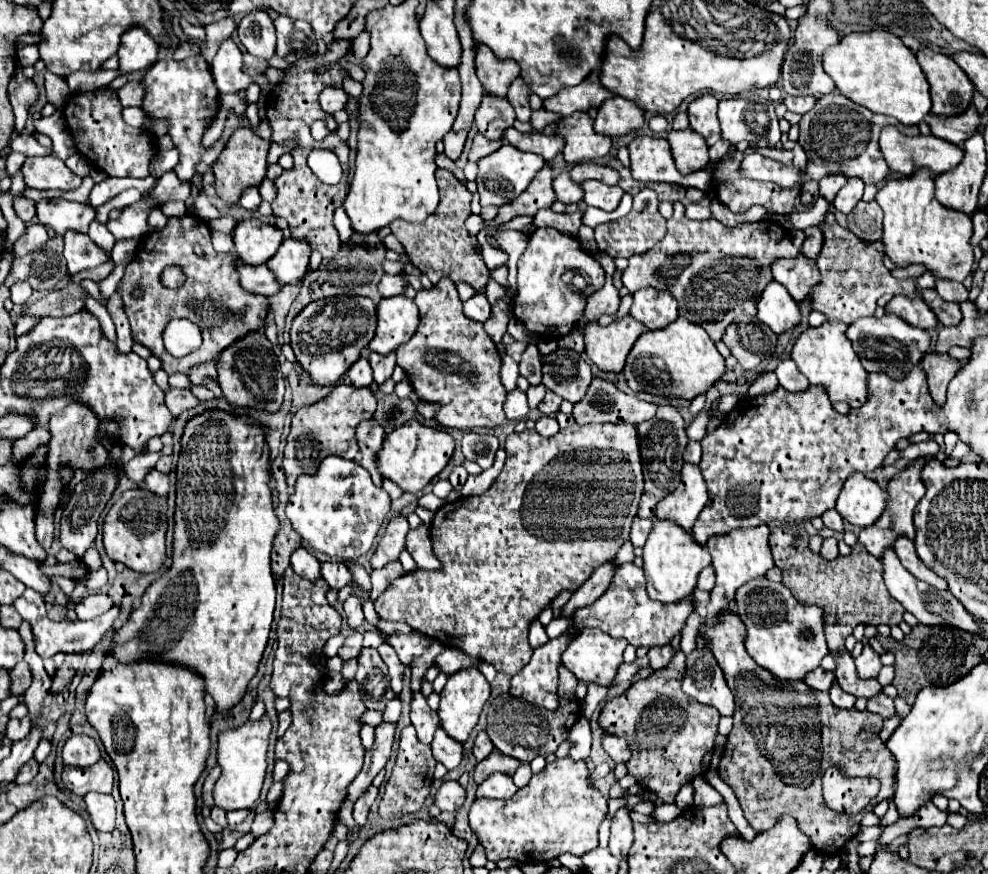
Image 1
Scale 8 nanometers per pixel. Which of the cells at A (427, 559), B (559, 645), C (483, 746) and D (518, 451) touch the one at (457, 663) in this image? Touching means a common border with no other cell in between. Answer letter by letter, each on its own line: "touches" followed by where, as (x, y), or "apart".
A: apart
B: apart
C: apart
D: touches (465, 652)

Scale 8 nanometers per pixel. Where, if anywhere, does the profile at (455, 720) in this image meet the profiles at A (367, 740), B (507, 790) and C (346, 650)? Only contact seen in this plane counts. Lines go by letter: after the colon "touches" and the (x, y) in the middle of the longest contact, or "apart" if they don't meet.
A: apart
B: apart
C: apart

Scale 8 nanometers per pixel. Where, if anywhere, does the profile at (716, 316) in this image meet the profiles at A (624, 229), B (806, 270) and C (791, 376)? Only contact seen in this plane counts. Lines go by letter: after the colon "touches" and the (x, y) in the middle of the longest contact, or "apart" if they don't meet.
A: touches (655, 245)
B: touches (778, 258)
C: apart

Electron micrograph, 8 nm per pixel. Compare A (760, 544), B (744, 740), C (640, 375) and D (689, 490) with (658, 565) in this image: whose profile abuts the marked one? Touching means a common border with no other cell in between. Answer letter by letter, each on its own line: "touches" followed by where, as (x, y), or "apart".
A: touches (709, 552)
B: apart
C: apart
D: touches (675, 522)

